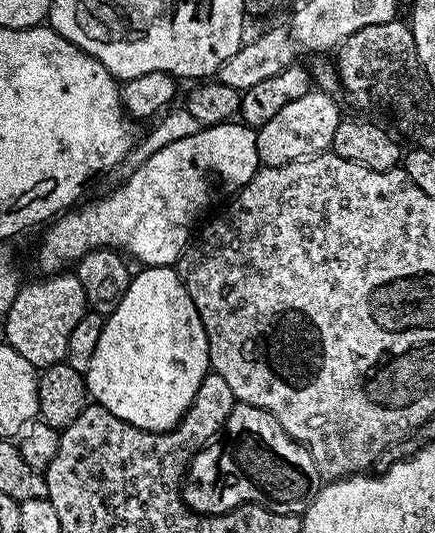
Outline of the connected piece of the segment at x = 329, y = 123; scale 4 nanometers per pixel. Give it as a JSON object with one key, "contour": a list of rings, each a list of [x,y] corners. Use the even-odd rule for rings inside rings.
{"contour":[[[312,90],[297,98],[297,102],[289,102],[289,106],[285,106],[274,118],[269,118],[265,126],[257,129],[257,154],[260,165],[276,168],[289,162],[308,160],[311,156],[328,151],[340,119],[339,108],[331,94],[326,91]]]}

